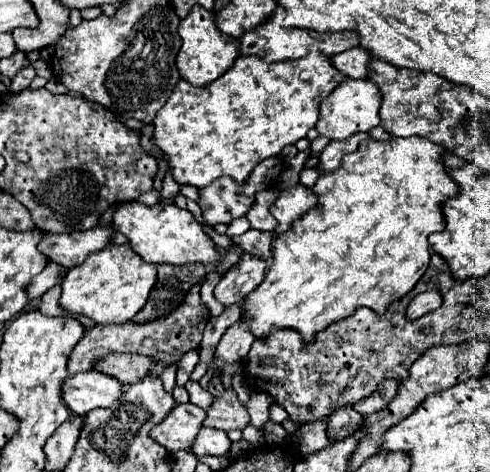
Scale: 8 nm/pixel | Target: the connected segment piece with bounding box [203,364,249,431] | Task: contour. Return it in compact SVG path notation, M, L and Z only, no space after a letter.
M237 364L224 367L221 379L225 393L221 397L215 397L213 403L207 407L207 417L203 421L203 427L231 431L231 429L245 429L249 425L249 413L237 399L237 393L232 388L232 378L238 369Z

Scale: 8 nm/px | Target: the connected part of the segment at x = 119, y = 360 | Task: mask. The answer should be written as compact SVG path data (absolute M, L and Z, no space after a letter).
M113 353L113 355L101 357L101 361L97 361L97 371L115 377L121 383L135 383L145 373L149 373L153 369L153 365L155 365L155 361L151 357Z

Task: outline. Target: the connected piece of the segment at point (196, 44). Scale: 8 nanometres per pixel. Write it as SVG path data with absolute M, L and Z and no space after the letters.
M193 7L185 19L179 23L179 37L181 37L181 49L177 53L177 69L185 81L189 81L195 87L205 87L213 79L221 77L233 61L239 57L239 41L221 33L215 27L213 13L203 7Z

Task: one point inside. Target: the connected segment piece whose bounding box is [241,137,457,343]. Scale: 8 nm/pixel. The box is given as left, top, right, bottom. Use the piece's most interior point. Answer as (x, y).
(364, 244)

